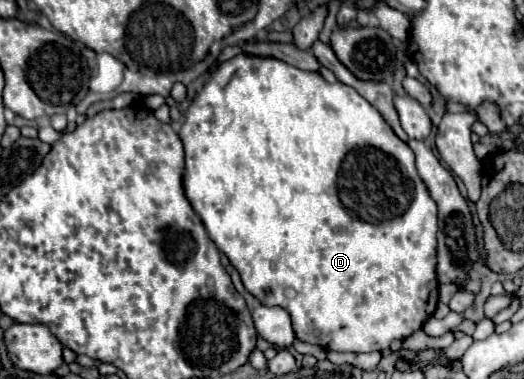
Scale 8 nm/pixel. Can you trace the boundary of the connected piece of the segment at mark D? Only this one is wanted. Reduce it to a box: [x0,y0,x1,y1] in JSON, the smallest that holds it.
[179,53,439,351]

